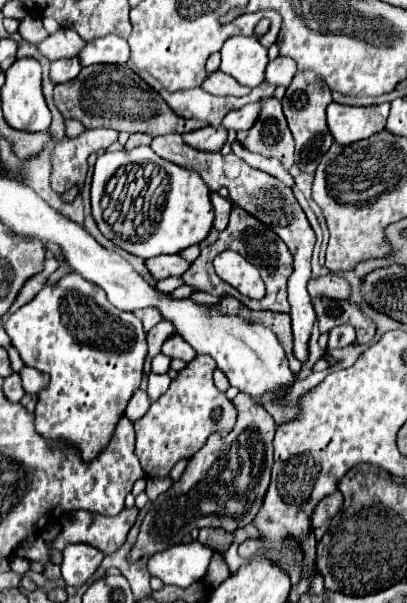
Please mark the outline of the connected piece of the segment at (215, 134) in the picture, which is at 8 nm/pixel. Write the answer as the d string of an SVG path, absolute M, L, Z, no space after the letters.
M204 126L200 130L192 130L192 132L186 132L182 138L188 146L196 148L196 150L204 150L204 152L218 152L222 148L222 144L226 142L226 136L228 132L218 126Z

